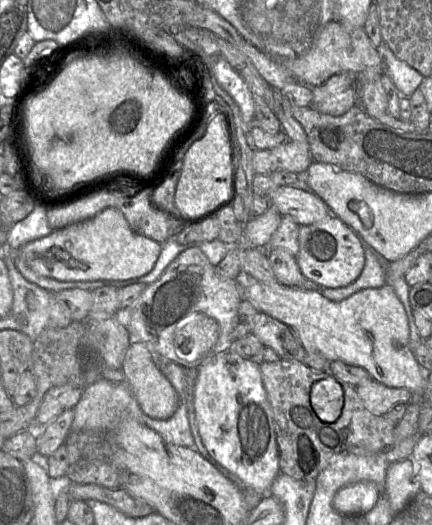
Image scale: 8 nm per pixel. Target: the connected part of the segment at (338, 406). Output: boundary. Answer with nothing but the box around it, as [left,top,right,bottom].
[310,376,344,422]

